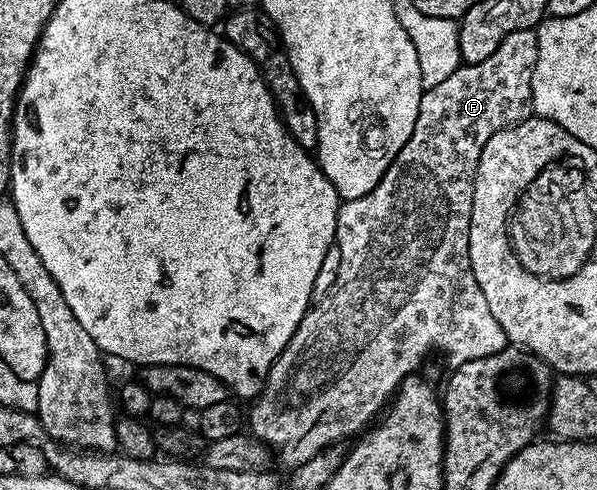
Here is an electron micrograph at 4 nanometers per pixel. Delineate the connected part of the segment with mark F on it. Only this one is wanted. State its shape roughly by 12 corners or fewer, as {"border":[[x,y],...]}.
{"border":[[538,34],[425,90],[248,409],[303,465],[430,352],[507,348],[470,270],[480,151]]}

